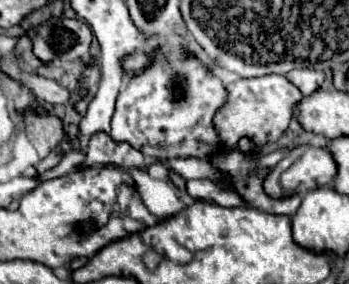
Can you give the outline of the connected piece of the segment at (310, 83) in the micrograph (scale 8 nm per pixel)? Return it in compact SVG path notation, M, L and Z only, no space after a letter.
M294 69L286 77L302 91L304 97L316 93L320 89L320 85L324 83L324 73L314 71L314 69Z

